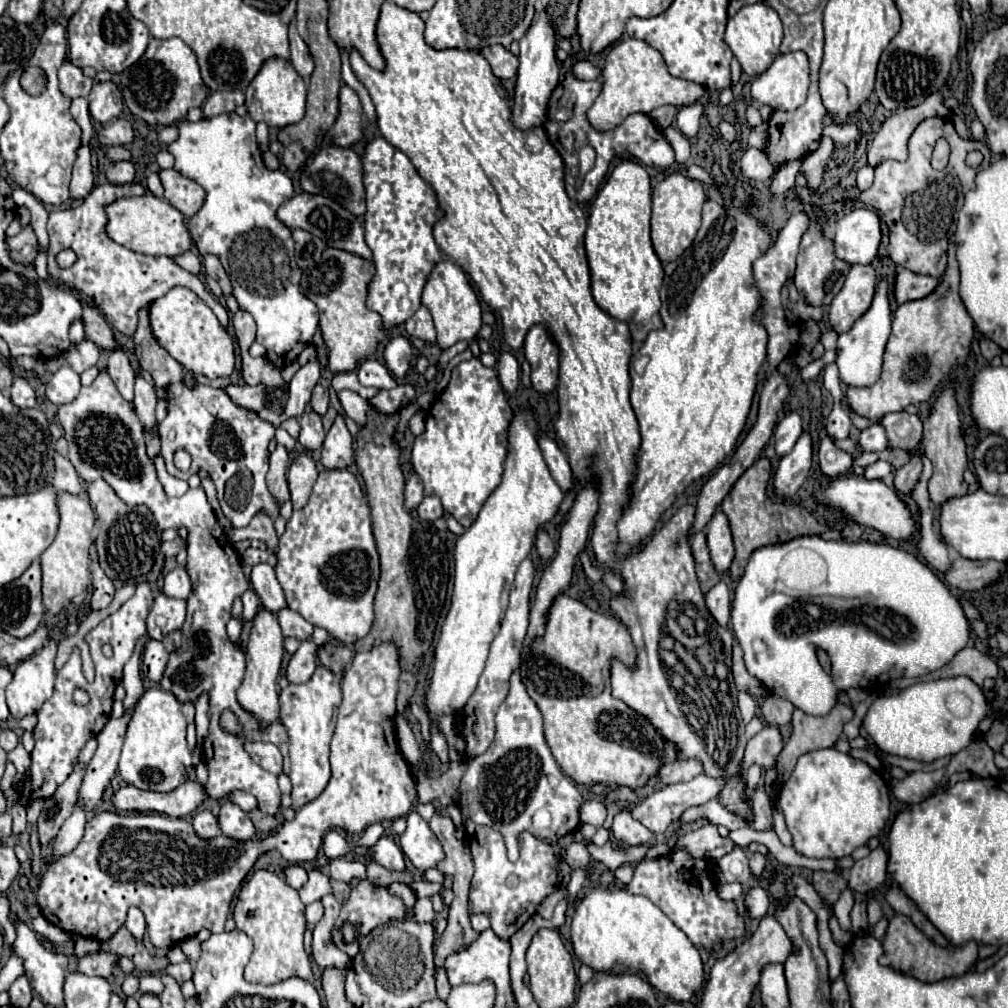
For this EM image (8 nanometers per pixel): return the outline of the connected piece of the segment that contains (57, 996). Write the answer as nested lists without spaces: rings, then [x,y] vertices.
[[[15,916],[11,920],[15,924],[15,934],[17,934],[17,938],[13,942],[13,952],[15,952],[15,956],[19,956],[23,960],[25,976],[29,978],[33,990],[41,996],[43,1002],[53,1004],[53,1006],[63,1006],[63,980],[65,980],[65,974],[67,974],[67,956],[45,950],[41,946],[41,942],[37,940],[35,932],[21,918]]]

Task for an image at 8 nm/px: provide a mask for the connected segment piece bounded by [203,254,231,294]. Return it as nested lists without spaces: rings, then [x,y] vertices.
[[[203,254],[203,268],[205,268],[205,272],[211,278],[215,278],[221,284],[223,294],[231,292],[231,282],[229,282],[229,278],[227,278],[227,274],[225,274],[219,258],[215,258],[215,254]]]

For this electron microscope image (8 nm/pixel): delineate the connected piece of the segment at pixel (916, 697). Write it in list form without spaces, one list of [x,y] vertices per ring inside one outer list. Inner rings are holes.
[[[947,678],[947,680],[929,680],[929,682],[917,682],[905,690],[901,690],[897,696],[881,696],[877,698],[863,724],[869,734],[869,738],[887,754],[897,754],[905,758],[913,758],[919,762],[933,762],[943,756],[953,756],[961,750],[965,750],[973,736],[985,720],[989,712],[989,702],[981,686],[971,682],[971,678]],[[953,690],[965,692],[973,700],[973,710],[967,718],[955,718],[947,706],[945,696]]]

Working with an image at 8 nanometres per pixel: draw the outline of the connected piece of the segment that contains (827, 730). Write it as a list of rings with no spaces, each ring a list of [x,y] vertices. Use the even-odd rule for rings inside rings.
[[[837,704],[827,716],[809,716],[801,710],[795,710],[791,720],[793,722],[791,736],[777,760],[779,782],[787,782],[799,756],[821,748],[831,748],[843,734],[843,724],[849,722],[851,718],[853,708],[845,704]]]

